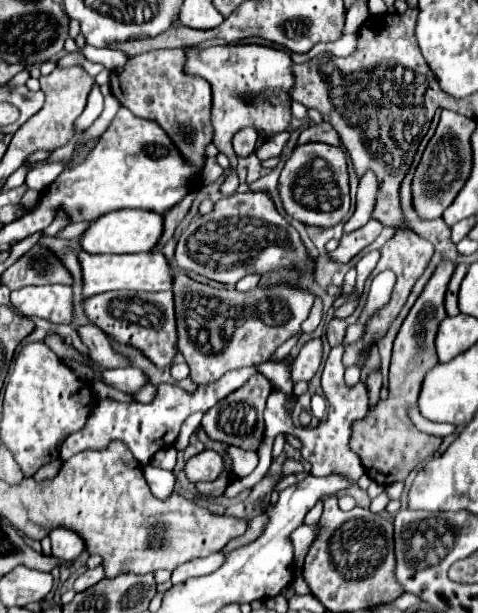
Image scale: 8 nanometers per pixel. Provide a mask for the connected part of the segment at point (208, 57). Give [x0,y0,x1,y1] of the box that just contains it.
[184,44,294,168]

